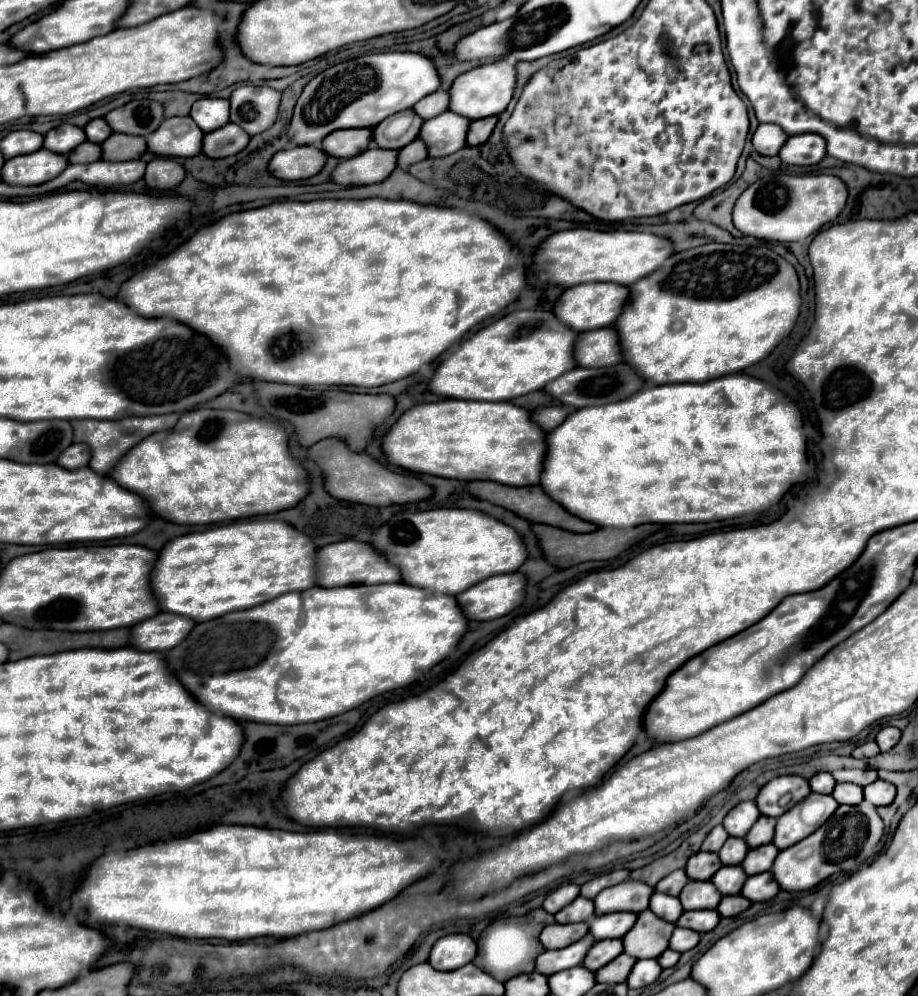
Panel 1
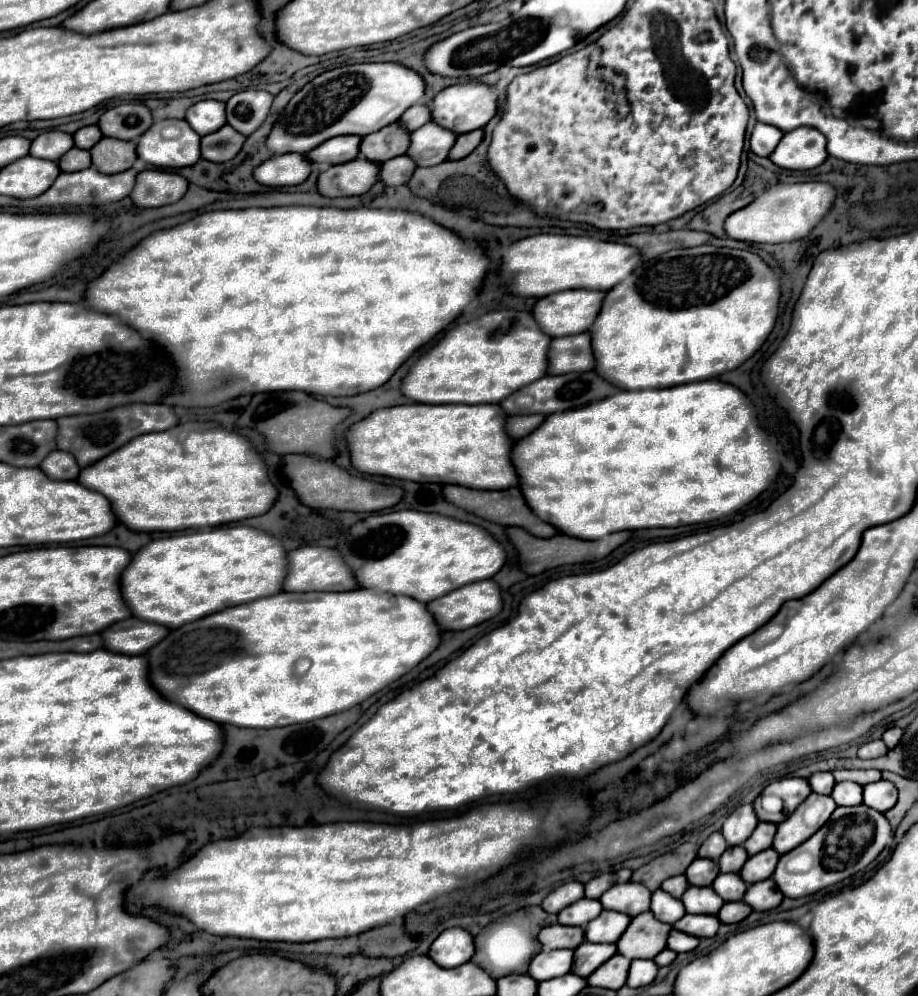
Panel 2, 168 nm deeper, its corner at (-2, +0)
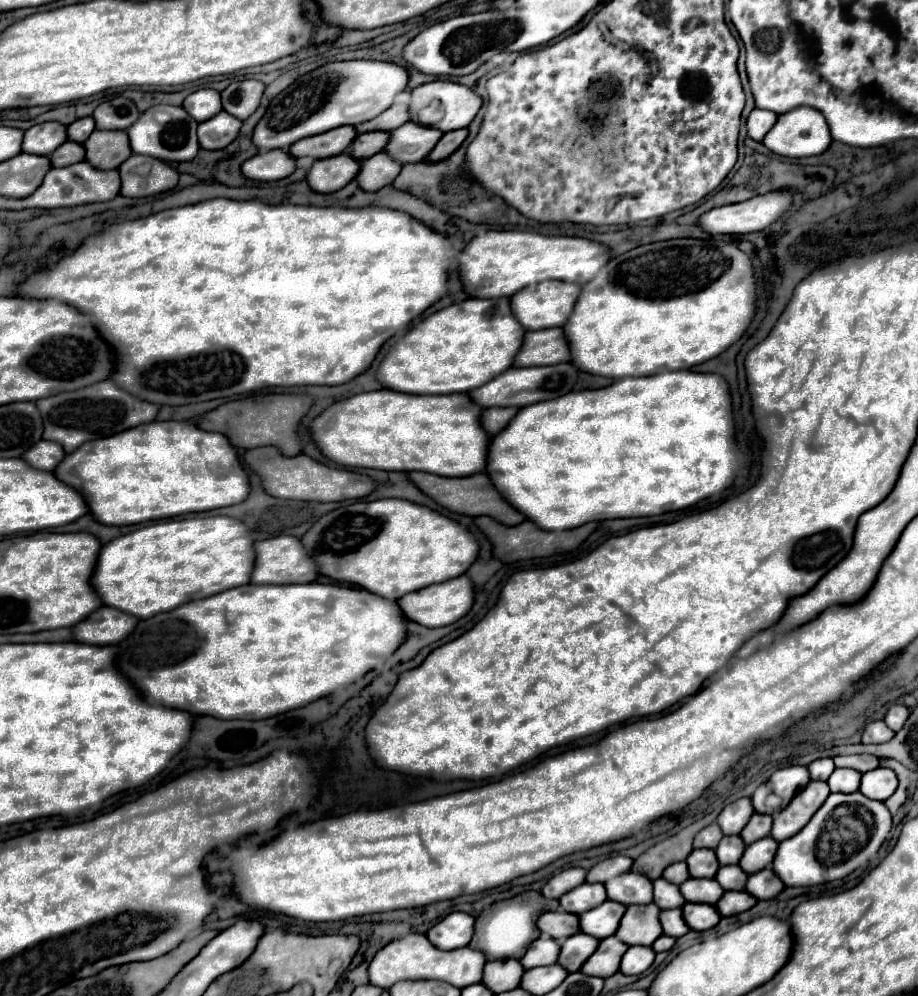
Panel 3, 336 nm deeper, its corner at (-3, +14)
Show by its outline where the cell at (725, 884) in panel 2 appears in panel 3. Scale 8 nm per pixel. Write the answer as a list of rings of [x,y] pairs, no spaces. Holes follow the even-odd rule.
[[[729,864],[729,866],[721,866],[715,874],[715,880],[725,888],[725,890],[745,890],[747,884],[747,876],[737,864]]]

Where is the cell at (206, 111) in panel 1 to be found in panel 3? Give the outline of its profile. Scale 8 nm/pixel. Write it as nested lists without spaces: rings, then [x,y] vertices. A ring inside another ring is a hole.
[[[203,88],[197,90],[193,94],[189,94],[183,102],[183,108],[189,112],[189,116],[193,116],[197,122],[209,120],[211,116],[219,114],[221,108],[221,94],[217,90],[211,88]]]

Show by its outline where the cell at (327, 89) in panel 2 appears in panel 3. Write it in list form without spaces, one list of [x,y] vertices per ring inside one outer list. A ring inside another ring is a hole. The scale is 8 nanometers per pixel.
[[[347,60],[347,62],[325,64],[297,78],[289,88],[285,88],[281,94],[273,98],[265,116],[255,128],[253,142],[261,152],[273,150],[273,148],[289,150],[289,146],[301,138],[315,136],[345,124],[359,126],[367,120],[373,120],[381,112],[385,112],[393,104],[395,96],[407,88],[407,84],[409,84],[409,72],[403,66],[393,62]],[[363,100],[375,100],[375,108],[371,108],[361,116],[347,116],[343,112],[345,106],[351,106]]]

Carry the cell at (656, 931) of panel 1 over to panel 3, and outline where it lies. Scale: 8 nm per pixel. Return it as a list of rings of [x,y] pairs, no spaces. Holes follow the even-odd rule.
[[[635,904],[627,906],[625,916],[621,918],[621,924],[617,928],[617,938],[623,940],[625,944],[641,944],[641,946],[651,946],[655,938],[663,934],[661,922],[659,922],[659,906],[657,904]]]

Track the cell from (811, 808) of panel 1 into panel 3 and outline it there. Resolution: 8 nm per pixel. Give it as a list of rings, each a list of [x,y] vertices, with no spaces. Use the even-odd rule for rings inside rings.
[[[811,780],[797,796],[791,800],[787,808],[777,812],[773,818],[773,830],[771,836],[779,842],[795,836],[809,820],[811,816],[821,808],[821,804],[831,794],[827,782]]]

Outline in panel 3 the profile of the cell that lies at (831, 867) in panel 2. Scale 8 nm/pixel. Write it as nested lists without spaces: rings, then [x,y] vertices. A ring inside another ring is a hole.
[[[861,792],[831,794],[797,836],[779,844],[773,870],[785,886],[815,886],[845,878],[881,848],[889,830],[891,814],[883,802],[871,800]]]

